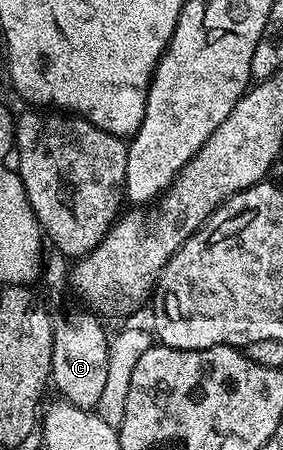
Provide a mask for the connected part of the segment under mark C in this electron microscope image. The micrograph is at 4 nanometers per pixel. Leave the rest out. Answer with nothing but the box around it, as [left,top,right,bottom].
[52,311,109,410]

